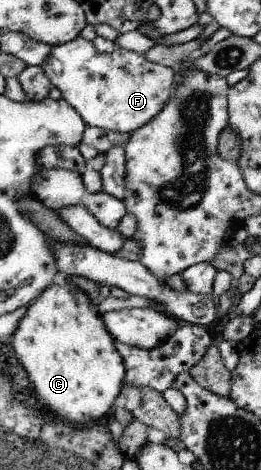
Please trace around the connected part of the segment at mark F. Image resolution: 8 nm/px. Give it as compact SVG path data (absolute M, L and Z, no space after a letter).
M81 36L52 47L42 68L86 126L107 131L131 134L151 121L174 93L176 71L172 67L150 62L145 56L119 47L110 54L99 53L93 42Z

